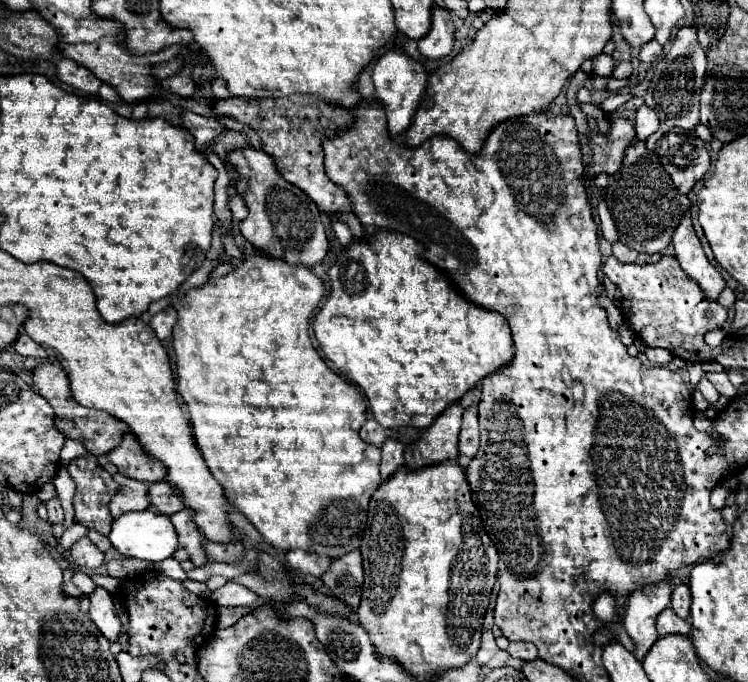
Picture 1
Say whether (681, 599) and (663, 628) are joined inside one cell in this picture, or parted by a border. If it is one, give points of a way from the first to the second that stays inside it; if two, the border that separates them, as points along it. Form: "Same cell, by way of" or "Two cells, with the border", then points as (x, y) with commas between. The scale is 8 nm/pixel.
Two cells, with the border (671, 606), (671, 608), (682, 619), (690, 620)

